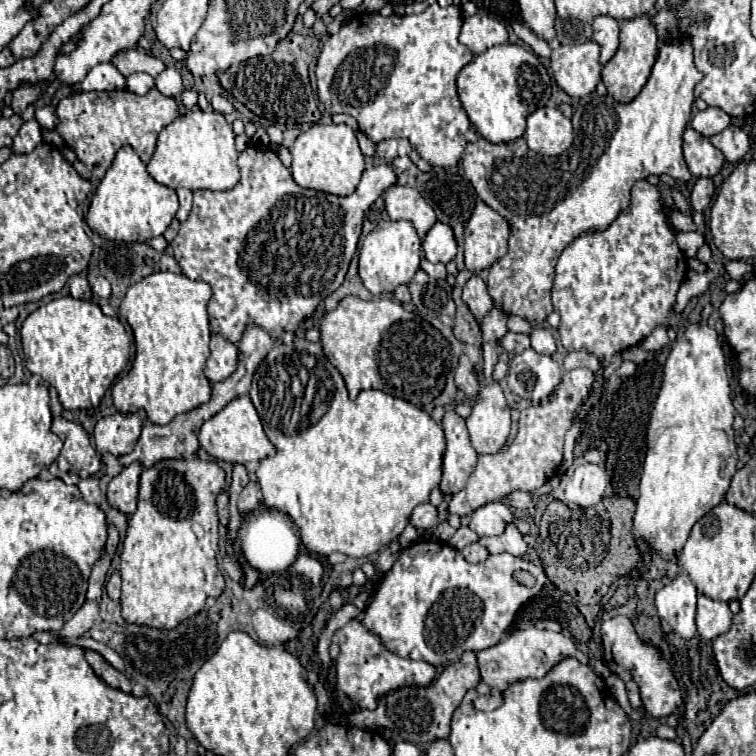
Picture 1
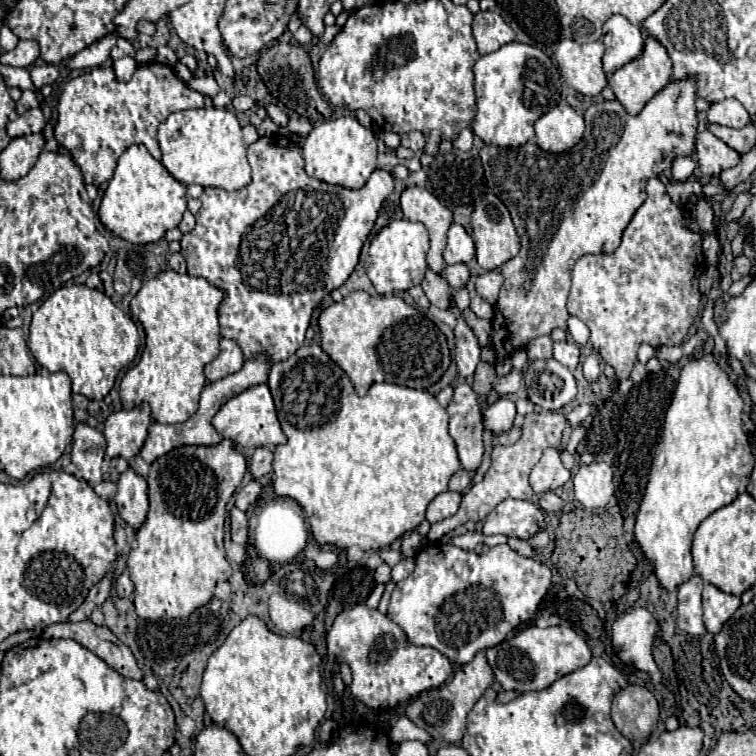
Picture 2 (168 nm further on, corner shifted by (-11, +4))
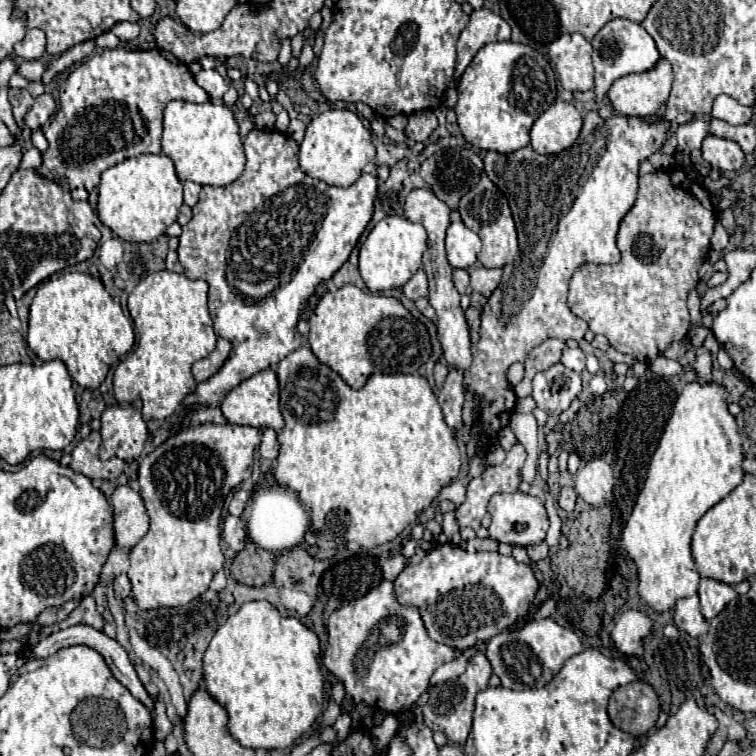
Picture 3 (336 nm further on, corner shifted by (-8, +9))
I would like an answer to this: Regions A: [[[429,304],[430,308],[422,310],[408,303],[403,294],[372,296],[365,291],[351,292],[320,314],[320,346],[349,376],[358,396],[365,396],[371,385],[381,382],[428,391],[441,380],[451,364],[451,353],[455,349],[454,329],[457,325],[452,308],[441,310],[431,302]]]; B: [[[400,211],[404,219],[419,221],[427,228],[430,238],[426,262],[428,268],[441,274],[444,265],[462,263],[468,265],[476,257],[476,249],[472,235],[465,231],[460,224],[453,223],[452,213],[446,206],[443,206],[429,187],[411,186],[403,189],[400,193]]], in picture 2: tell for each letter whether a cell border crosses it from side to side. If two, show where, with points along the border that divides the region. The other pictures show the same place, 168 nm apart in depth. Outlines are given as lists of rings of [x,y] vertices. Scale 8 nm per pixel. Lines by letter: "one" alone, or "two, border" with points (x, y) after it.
A: two, border (425, 310), (424, 313), (445, 336), (446, 343), (452, 351)
B: two, border (452, 222), (446, 231), (445, 244), (442, 251), (442, 257), (446, 263)

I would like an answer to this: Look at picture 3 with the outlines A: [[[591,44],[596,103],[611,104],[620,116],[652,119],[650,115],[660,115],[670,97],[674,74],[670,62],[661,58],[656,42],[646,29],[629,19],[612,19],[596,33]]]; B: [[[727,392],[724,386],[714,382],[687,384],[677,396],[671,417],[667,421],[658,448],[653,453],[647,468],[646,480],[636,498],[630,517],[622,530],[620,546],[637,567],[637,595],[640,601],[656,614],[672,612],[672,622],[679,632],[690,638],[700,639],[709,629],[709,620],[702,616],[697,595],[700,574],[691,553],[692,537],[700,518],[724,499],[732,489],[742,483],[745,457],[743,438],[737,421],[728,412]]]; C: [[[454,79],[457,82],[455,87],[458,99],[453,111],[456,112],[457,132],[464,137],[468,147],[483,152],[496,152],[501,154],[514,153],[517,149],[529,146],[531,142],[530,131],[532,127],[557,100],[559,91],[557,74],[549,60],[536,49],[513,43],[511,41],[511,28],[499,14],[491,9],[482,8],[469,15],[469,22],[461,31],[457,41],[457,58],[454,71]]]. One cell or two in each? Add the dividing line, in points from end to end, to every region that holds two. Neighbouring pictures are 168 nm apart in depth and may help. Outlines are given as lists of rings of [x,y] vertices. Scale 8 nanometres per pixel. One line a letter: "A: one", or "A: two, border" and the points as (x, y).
A: two, border (661, 58), (649, 70), (620, 76), (607, 90), (606, 102)
B: two, border (696, 594), (680, 598), (675, 603), (672, 611)
C: two, border (510, 40), (486, 43), (473, 56), (456, 81)

